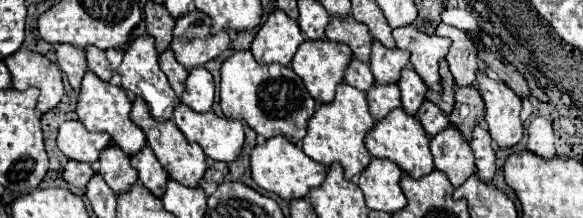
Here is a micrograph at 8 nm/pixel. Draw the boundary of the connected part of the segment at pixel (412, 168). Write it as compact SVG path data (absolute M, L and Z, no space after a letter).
M395 108L393 112L389 112L389 116L385 116L385 120L375 122L365 136L365 146L373 156L393 160L401 170L405 170L413 178L421 178L433 170L429 136L421 128L421 122L415 116L409 116L403 108Z

